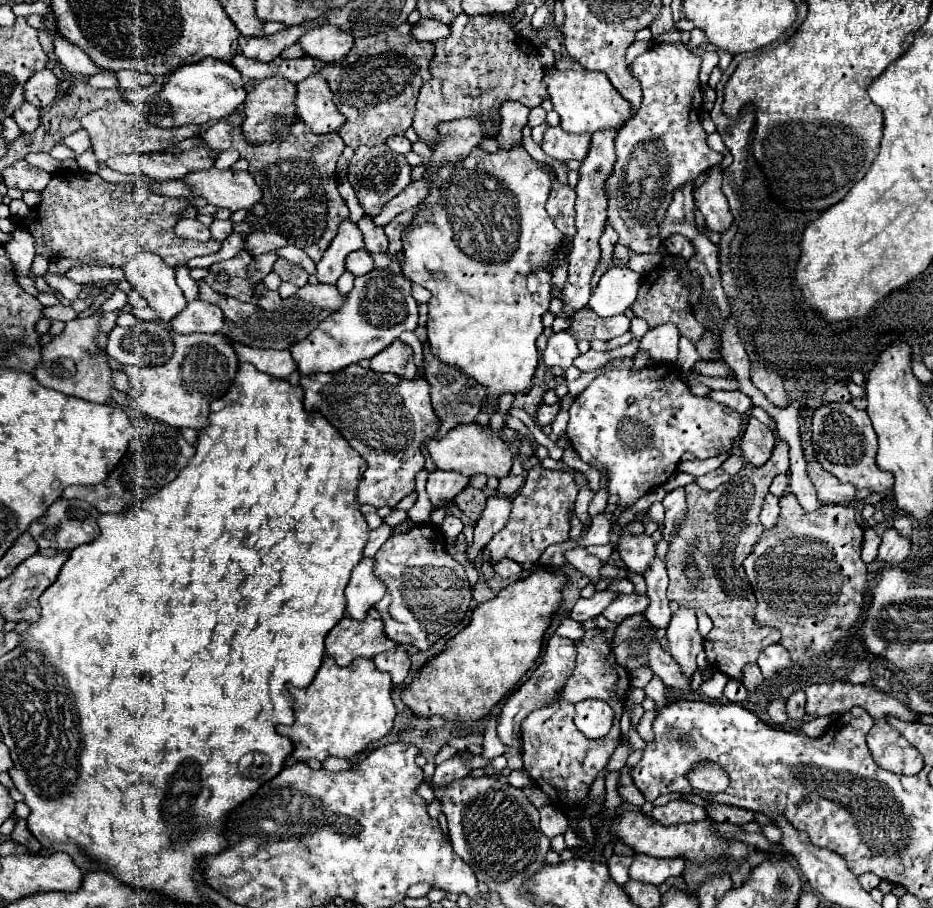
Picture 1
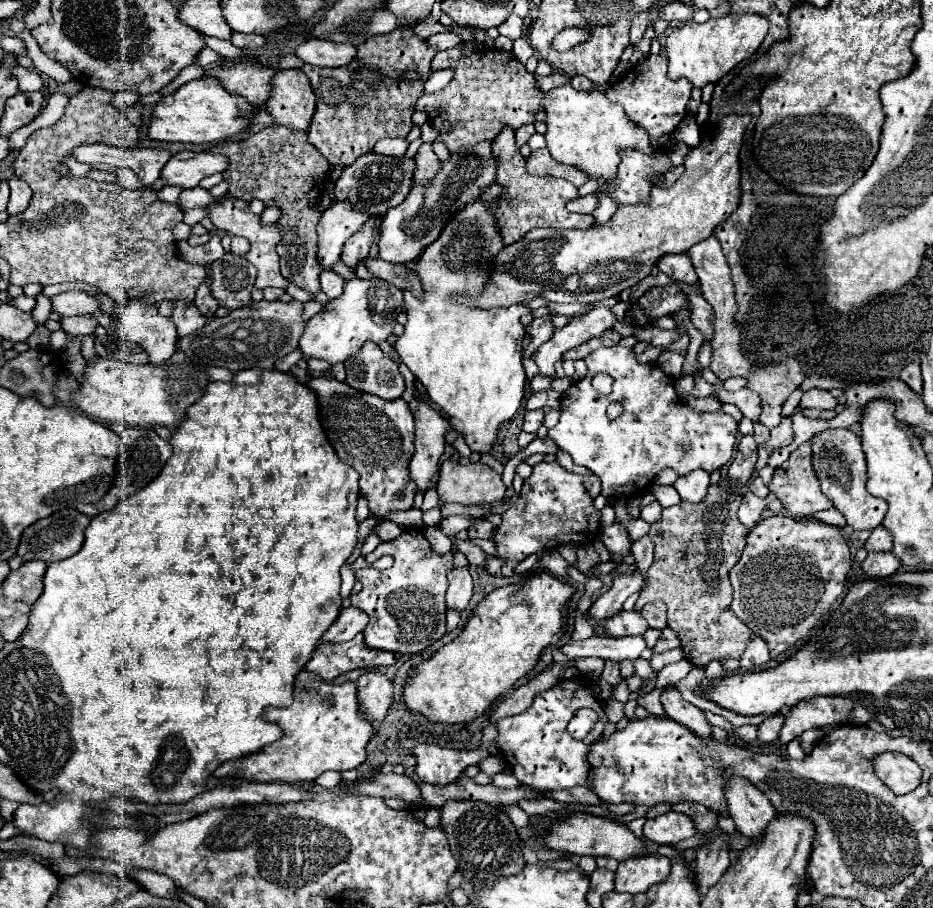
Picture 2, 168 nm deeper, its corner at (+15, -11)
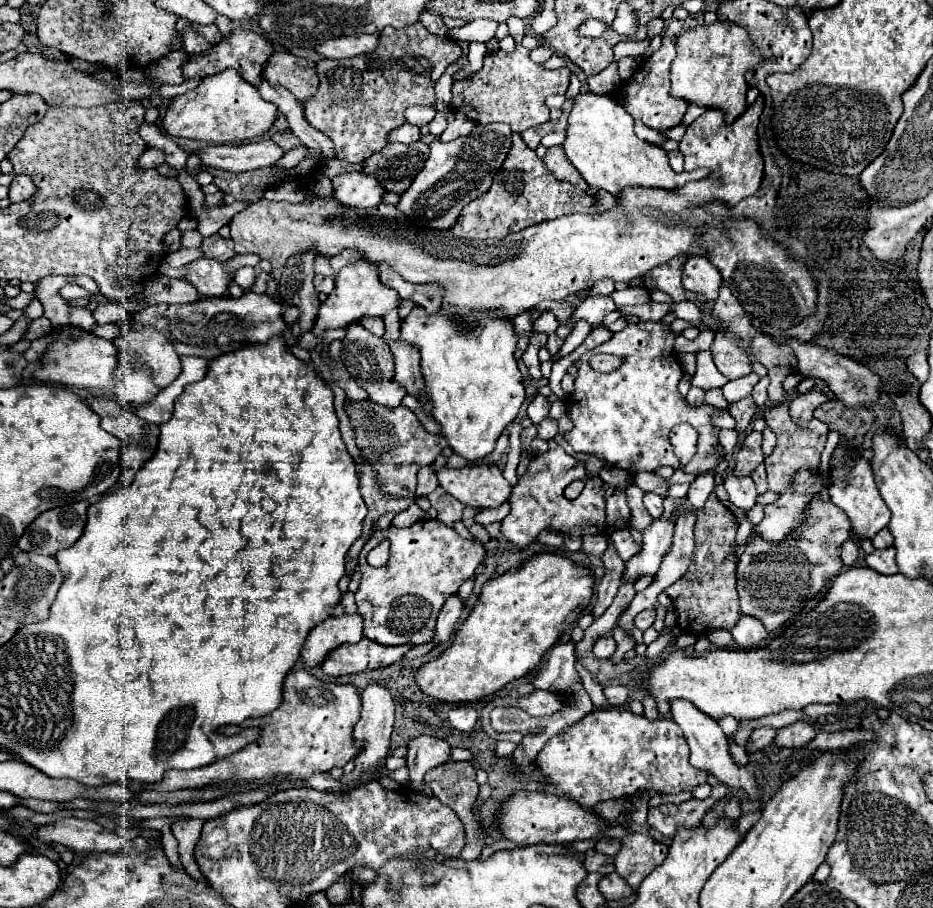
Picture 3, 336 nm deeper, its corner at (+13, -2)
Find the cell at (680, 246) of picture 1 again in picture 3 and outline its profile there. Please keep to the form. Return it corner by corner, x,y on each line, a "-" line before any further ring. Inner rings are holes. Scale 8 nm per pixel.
690,255
682,269
682,285
692,293
702,293
708,301
718,297
720,287
718,269
704,255

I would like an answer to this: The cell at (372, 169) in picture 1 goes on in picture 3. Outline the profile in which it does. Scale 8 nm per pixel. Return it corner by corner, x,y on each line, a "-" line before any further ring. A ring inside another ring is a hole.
422,141
404,145
404,143
388,143
378,153
370,155
362,161
362,173
370,173
378,177
378,183
390,193
404,193
422,169
428,159
428,145

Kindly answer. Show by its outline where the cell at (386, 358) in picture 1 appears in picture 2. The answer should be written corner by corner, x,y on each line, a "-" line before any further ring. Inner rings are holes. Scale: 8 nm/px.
364,342
362,348
344,362
346,384
358,392
368,392
386,402
396,400
406,390
404,378
378,344

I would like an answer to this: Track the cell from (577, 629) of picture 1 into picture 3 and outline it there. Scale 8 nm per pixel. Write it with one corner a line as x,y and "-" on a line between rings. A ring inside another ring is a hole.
578,661
575,663
575,668
593,704
601,709
611,708
602,691
603,687
593,679
592,675

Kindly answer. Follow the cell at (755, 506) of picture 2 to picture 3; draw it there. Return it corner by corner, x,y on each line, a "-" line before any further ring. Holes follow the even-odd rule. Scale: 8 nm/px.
728,475
728,477
724,479
724,487
726,487
726,491
728,491
730,501
732,501
736,507
748,511
748,509
752,509
752,507
756,505
758,493
756,493
756,485
754,485
754,481
752,481
750,477
740,477
740,479
738,479
738,477
734,477
734,475

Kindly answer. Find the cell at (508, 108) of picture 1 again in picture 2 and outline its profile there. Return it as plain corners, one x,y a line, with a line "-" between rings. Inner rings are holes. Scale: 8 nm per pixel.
514,130
500,132
498,138
494,138
494,150
498,158
498,178
496,184
502,186
502,196
496,200
496,228
504,240
504,244
512,244
520,240
524,234
528,234
532,228
588,228
594,218
586,214
572,214
568,212
566,204
570,200
576,200
580,194
578,190
564,180
558,178
540,178
530,176
526,170
526,158
520,154
516,142
514,142

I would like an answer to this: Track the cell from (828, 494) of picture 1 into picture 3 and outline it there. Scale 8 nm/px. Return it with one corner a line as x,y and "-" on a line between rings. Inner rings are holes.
784,401
780,405
774,405
774,407
768,407
764,411
764,419
766,419
766,423
772,427
772,431
778,437
776,449
764,459
766,473
768,473
768,487
770,487
770,491
784,493
786,489
790,489
794,485
792,479
794,479
794,475
800,469
810,469
810,473
814,473
814,475
818,473
818,469
820,469
820,455
824,451
828,429
818,419
812,419
804,429
796,427
792,423
790,415
788,415
788,401

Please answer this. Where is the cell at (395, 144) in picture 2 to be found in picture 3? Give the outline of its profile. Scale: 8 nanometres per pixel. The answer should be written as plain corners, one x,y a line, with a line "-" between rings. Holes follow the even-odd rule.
404,123
400,125
398,129
392,129
390,131
390,137
388,137
388,143
414,143
420,139
420,129
416,125
410,125
410,123

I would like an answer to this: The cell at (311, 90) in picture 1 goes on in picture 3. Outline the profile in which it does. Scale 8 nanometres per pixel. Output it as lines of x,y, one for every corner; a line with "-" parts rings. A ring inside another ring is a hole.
274,53
264,67
264,79
270,85
286,87
302,103
318,91
316,63
294,57
292,53

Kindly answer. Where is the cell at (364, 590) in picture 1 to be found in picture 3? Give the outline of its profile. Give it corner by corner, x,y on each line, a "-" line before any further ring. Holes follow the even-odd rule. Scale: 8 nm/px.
352,613
352,615
340,615
340,617
330,617
322,623
318,623
302,649
302,661
306,667
316,667
320,665
328,651
336,649
342,643
356,643
362,639
362,615

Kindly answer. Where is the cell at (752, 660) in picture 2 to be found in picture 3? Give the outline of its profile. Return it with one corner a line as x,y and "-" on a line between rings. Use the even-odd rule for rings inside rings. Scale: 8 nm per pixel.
742,615
738,625
732,629
732,637
738,643
738,647
742,647
742,649
754,649
768,641
768,633
766,633
764,625
758,619
746,617
746,615

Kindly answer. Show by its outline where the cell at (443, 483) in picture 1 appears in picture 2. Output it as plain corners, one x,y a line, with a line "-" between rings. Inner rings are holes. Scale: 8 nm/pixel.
414,390
414,398
418,402
414,410
416,452
410,462
410,476
420,490
428,490
428,488
434,488
436,484
438,462
446,448
444,434
450,430
450,426
428,402
424,402
418,390

